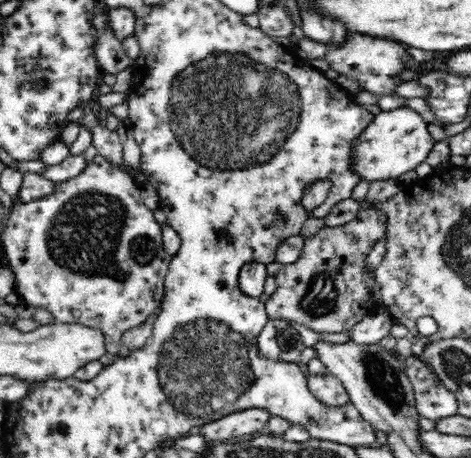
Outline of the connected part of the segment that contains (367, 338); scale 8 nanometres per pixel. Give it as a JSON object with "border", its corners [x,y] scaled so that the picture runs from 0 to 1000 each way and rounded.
{"border":[[[807,666],[794,686],[781,688],[743,718],[741,745],[773,755],[803,751],[813,736],[828,731],[828,721],[839,707],[841,701],[824,675]]]}

